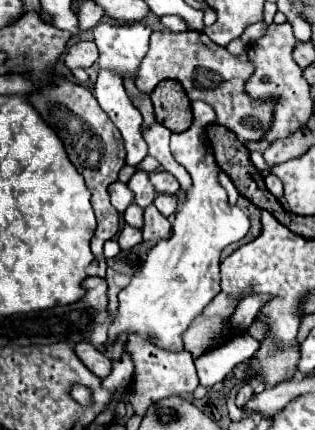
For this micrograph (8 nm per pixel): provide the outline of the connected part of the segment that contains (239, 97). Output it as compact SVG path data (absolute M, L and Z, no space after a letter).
M153 32L151 34L151 46L143 62L139 64L135 86L151 94L153 88L161 80L177 80L183 84L189 100L205 100L213 106L217 112L217 118L221 126L235 132L241 142L257 142L265 138L265 132L269 132L269 124L273 122L273 106L269 100L253 100L245 92L245 80L253 74L253 64L249 64L249 58L245 54L231 56L227 48L213 44L203 32Z

